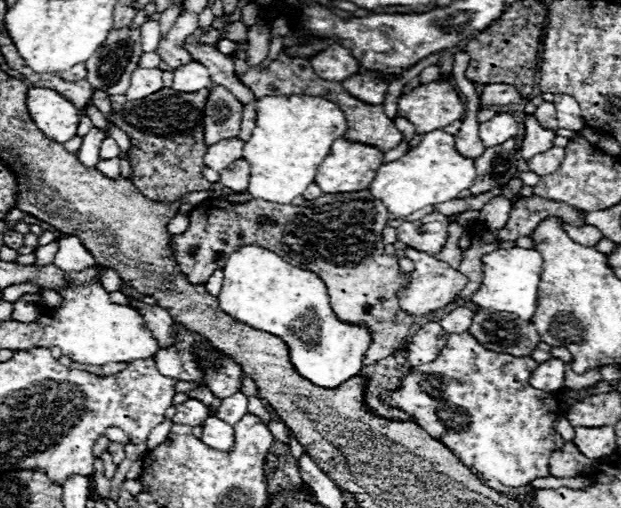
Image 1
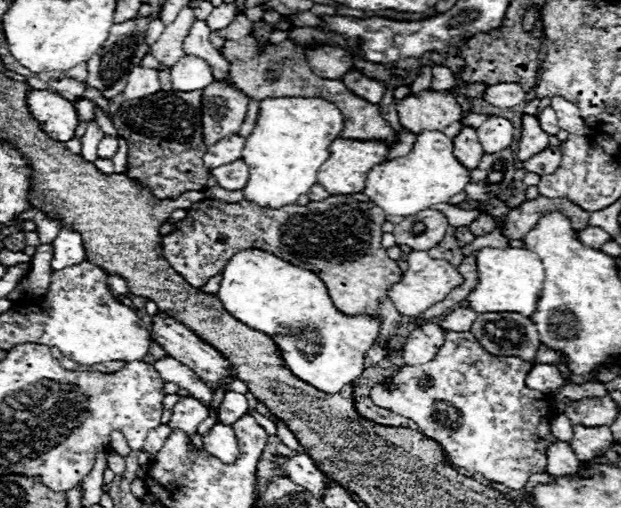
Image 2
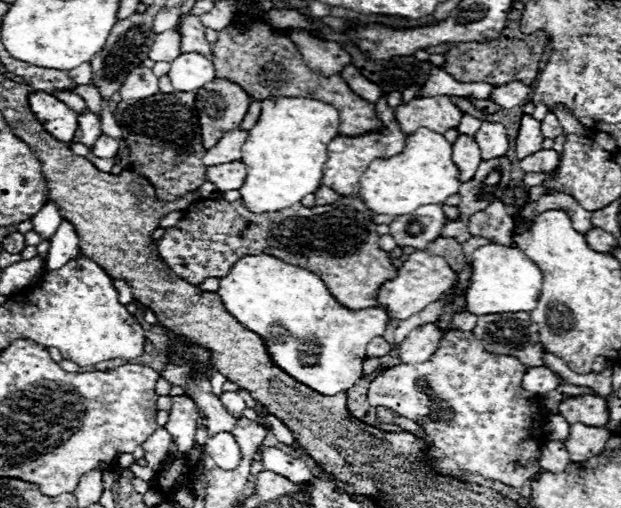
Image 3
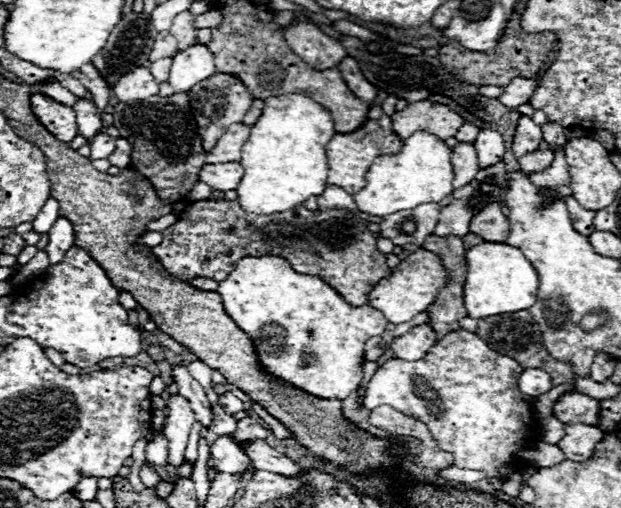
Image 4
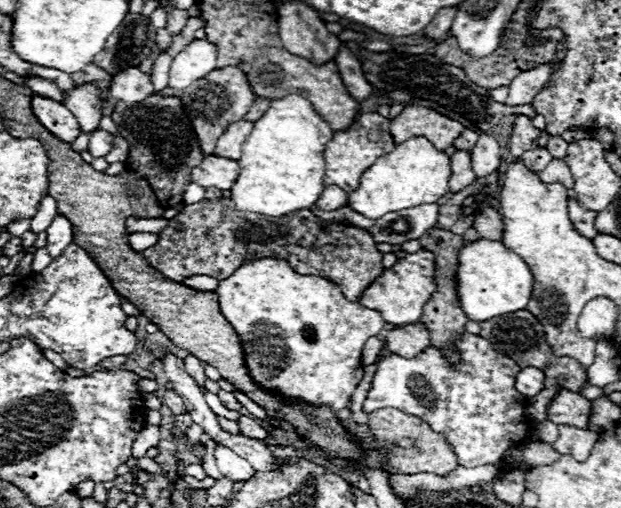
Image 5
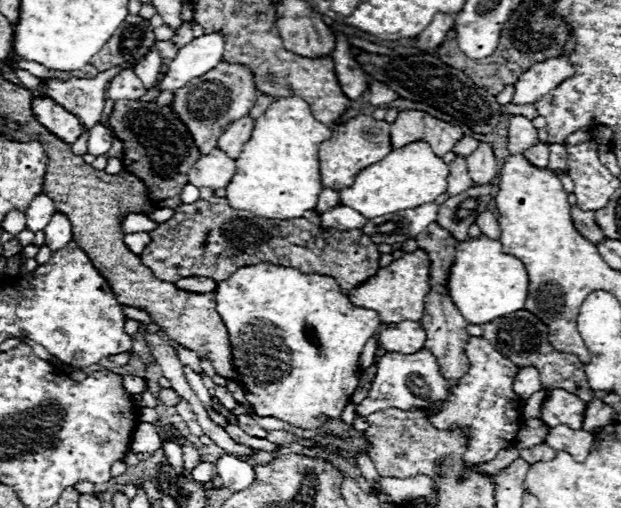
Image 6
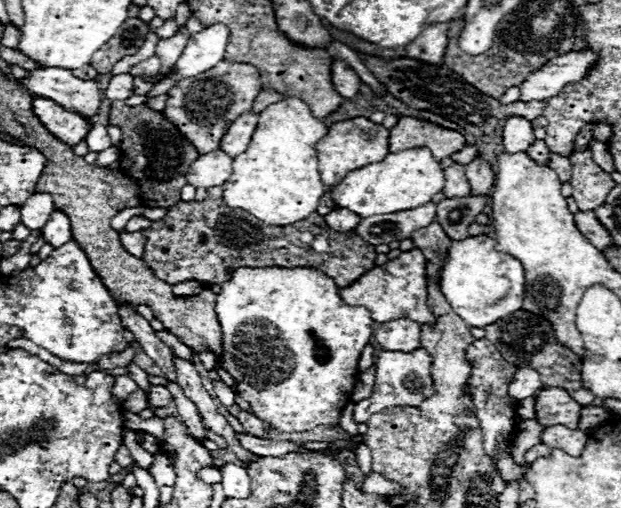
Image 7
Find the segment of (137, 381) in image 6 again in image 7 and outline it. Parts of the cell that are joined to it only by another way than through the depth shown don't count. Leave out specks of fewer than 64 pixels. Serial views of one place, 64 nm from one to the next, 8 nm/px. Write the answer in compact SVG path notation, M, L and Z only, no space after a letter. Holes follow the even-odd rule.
M116 376L114 386L112 386L112 398L118 402L124 402L128 398L128 394L132 394L136 388L138 388L136 382L130 380L128 376Z

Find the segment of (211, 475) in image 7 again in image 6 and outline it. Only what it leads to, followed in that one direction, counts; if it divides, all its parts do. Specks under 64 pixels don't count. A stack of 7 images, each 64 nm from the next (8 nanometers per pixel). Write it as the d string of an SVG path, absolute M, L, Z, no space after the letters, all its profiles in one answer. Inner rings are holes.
M202 462L202 464L198 464L194 470L192 470L192 478L196 480L196 482L212 482L214 480L214 476L218 476L218 472L216 472L216 466L214 464L210 464L210 462Z

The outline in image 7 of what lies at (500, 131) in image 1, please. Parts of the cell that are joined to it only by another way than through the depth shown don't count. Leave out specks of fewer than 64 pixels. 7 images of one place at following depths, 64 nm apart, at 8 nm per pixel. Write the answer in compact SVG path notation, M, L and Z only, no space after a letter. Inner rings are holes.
M476 156L466 166L466 178L470 180L470 192L474 196L488 194L492 184L494 184L494 172L492 172L490 162L486 162L482 156Z

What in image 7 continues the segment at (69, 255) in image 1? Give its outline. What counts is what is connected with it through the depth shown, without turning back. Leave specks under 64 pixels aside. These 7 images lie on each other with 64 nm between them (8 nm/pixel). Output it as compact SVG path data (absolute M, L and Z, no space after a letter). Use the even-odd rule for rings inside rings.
M54 210L50 214L50 220L46 222L46 228L42 228L42 234L44 234L44 240L48 244L52 244L54 248L70 242L72 240L72 230L70 230L68 216L60 210Z

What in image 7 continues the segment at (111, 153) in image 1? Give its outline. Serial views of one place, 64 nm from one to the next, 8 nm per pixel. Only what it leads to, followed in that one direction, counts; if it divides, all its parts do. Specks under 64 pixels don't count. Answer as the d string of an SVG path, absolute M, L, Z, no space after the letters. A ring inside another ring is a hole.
M94 124L94 128L90 128L90 132L88 132L88 136L86 136L86 144L88 144L88 150L90 150L90 152L100 152L100 150L110 148L112 142L110 142L110 138L108 138L106 126Z

